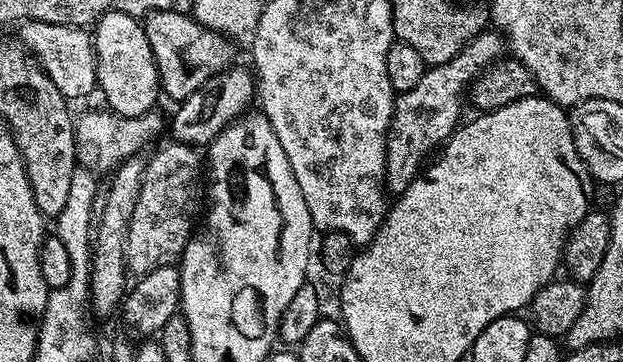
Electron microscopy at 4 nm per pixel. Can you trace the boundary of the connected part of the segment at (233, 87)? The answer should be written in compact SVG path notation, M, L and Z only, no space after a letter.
M231 66L218 72L204 82L199 92L193 92L188 99L181 101L174 112L174 117L169 117L168 132L171 132L173 139L179 144L191 146L206 146L210 141L217 138L223 128L233 124L235 119L241 117L247 111L246 108L256 100L256 81L254 73L249 67L238 68Z

